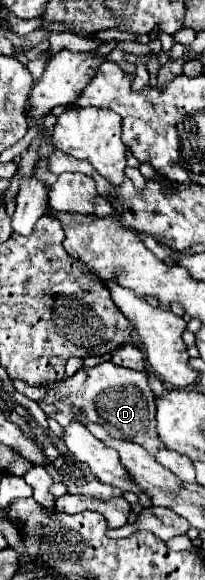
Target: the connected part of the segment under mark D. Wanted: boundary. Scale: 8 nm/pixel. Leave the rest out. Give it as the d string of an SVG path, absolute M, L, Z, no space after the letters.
M102 362L94 368L78 370L72 378L64 378L60 382L44 386L48 388L48 392L46 398L38 404L46 414L54 414L60 426L74 422L76 412L82 408L86 410L88 420L102 424L114 438L136 442L148 452L162 448L162 440L156 432L156 398L148 384L148 372L134 372L112 362Z

